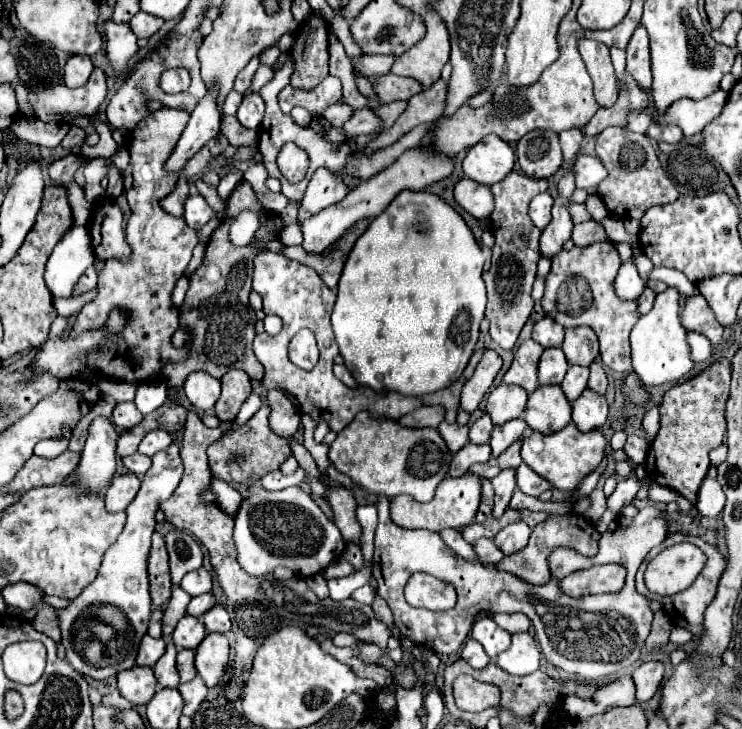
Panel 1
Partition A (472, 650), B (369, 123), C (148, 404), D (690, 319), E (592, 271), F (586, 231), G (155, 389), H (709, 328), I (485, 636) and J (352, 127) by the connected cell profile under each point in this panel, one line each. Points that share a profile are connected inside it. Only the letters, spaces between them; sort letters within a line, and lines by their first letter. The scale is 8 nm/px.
A
B J
C G
D H
E
F
I

